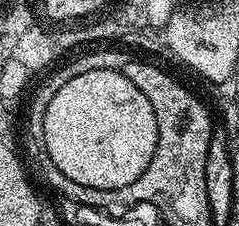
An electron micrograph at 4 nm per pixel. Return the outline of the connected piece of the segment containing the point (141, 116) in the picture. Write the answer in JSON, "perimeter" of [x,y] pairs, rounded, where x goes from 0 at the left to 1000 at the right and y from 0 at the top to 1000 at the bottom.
{"perimeter":[[[502,310],[335,319],[335,336],[301,336],[301,354],[218,425],[184,496],[167,628],[192,642],[188,695],[251,743],[285,796],[318,796],[318,814],[368,832],[498,841],[552,814],[552,796],[619,743],[653,673],[653,496],[636,496],[619,425],[603,425],[603,407],[586,407],[586,389],[569,389],[569,372],[552,372]]]}

